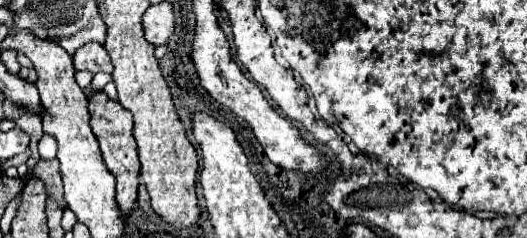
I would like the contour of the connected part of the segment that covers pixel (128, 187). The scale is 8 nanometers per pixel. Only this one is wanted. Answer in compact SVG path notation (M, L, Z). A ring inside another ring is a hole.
M96 92L90 96L88 102L88 112L90 112L90 126L94 136L100 142L100 152L106 162L106 168L116 176L116 202L122 212L122 216L130 216L132 208L138 198L138 174L140 174L140 160L136 154L136 142L132 136L132 114L124 110L118 102L110 100L104 92Z

